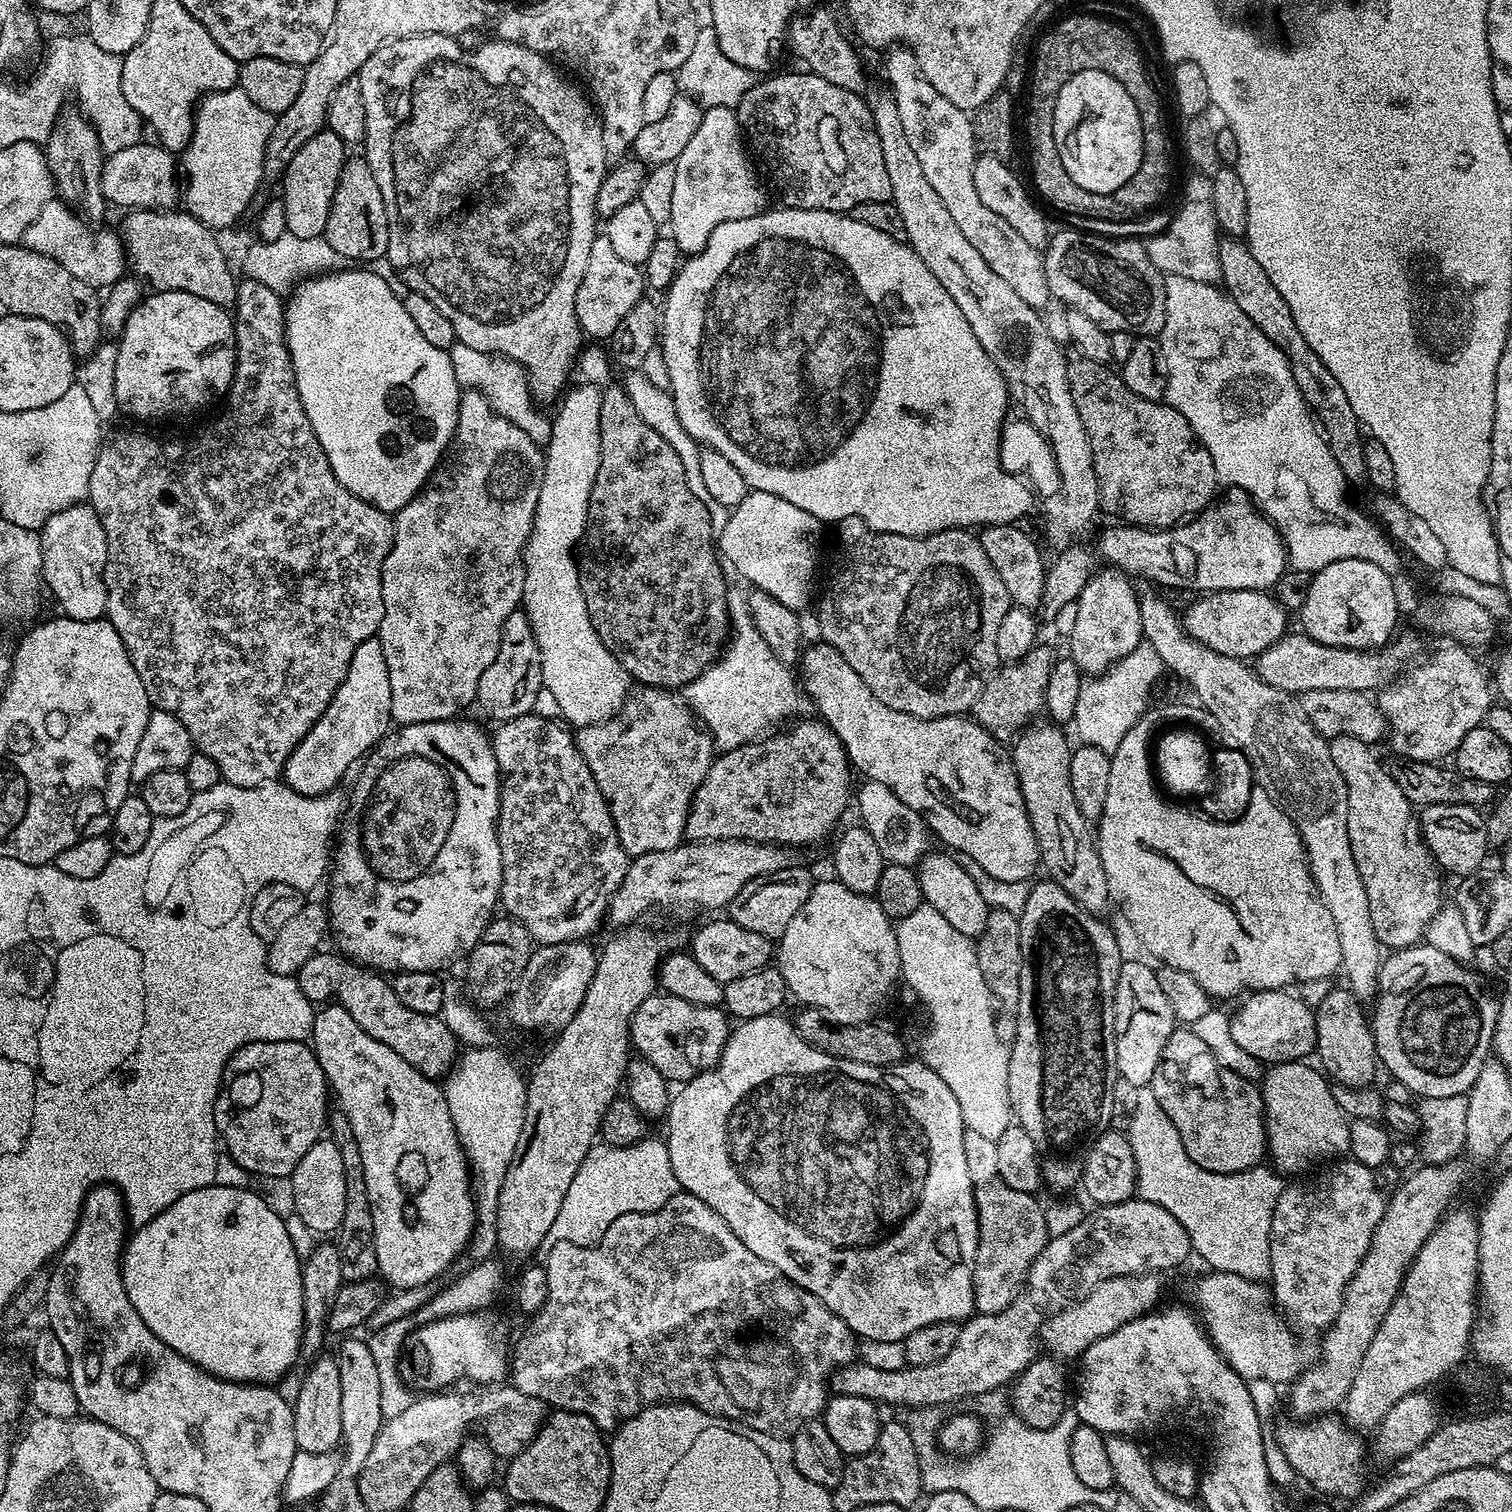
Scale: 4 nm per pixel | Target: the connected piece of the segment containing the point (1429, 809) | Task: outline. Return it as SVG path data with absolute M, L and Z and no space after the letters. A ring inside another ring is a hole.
M1426 806L1418 812L1418 831L1422 843L1432 855L1433 861L1445 873L1463 878L1485 867L1490 851L1488 822L1485 813L1476 806Z

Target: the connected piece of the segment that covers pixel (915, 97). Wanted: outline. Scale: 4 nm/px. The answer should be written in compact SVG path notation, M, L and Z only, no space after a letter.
M893 46L887 49L884 60L884 76L892 87L890 96L898 106L898 114L902 118L902 127L906 129L906 139L918 157L922 171L926 174L930 186L942 198L942 206L950 210L950 218L962 230L962 234L970 241L974 250L984 252L987 244L996 248L1000 240L987 236L992 232L994 217L990 206L978 198L978 190L974 190L974 162L978 155L976 139L972 133L972 121L969 113L963 112L958 106L946 102L934 86L920 72L914 54L909 48Z

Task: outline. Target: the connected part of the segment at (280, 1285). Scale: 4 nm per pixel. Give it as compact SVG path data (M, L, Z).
M217 1182L206 1186L205 1188L191 1188L190 1194L182 1194L182 1198L178 1198L178 1202L174 1202L166 1210L162 1210L162 1214L158 1214L150 1222L139 1225L135 1229L136 1233L131 1233L130 1239L127 1241L126 1247L122 1252L122 1271L124 1273L124 1285L126 1286L126 1294L130 1298L130 1302L134 1306L134 1310L138 1310L138 1314L142 1318L142 1322L146 1322L146 1326L150 1326L150 1330L160 1339L163 1344L170 1346L170 1350L174 1350L182 1358L189 1360L191 1364L197 1364L204 1372L209 1372L211 1376L217 1376L219 1380L232 1380L236 1384L262 1384L265 1386L275 1385L280 1377L285 1376L287 1372L293 1371L296 1359L301 1359L302 1349L300 1340L304 1337L304 1307L302 1306L302 1256L296 1253L296 1244L292 1241L292 1236L288 1233L288 1228L284 1225L284 1220L259 1196L256 1192L251 1192L248 1188L231 1188L228 1184Z

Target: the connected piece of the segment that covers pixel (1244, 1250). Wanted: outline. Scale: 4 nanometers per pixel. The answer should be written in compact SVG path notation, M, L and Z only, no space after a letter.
M1148 1086L1140 1088L1138 1110L1134 1110L1126 1135L1134 1150L1139 1199L1170 1210L1170 1214L1182 1222L1192 1243L1192 1252L1200 1255L1209 1269L1263 1281L1272 1270L1270 1222L1274 1206L1286 1187L1285 1181L1280 1181L1283 1179L1268 1166L1245 1172L1202 1170L1186 1154L1178 1130L1174 1130Z

